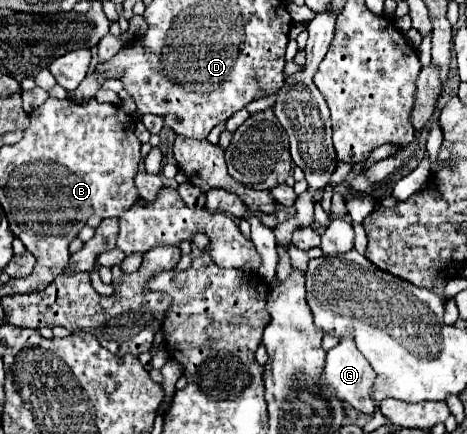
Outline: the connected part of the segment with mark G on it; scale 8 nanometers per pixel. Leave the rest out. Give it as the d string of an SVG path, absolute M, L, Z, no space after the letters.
M350 335L344 337L334 349L328 351L322 379L334 391L334 397L340 399L340 403L348 403L348 405L356 407L356 410L365 414L375 412L373 400L370 399L370 391L372 391L372 383L374 383L374 369L364 359L364 355L356 349L356 345L354 345Z

